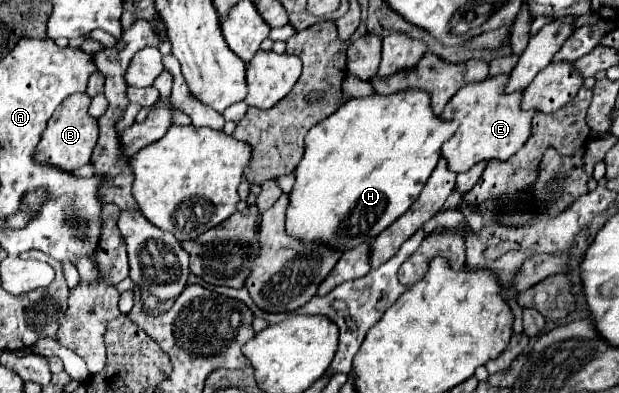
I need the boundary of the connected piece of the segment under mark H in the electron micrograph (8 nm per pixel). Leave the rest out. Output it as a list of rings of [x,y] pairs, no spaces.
[[[409,89],[407,93],[349,99],[331,117],[317,123],[305,137],[305,155],[295,169],[295,185],[289,193],[287,233],[303,241],[321,241],[349,251],[387,229],[419,197],[425,181],[437,167],[441,145],[457,131],[457,121],[445,121],[433,113],[429,93]]]

